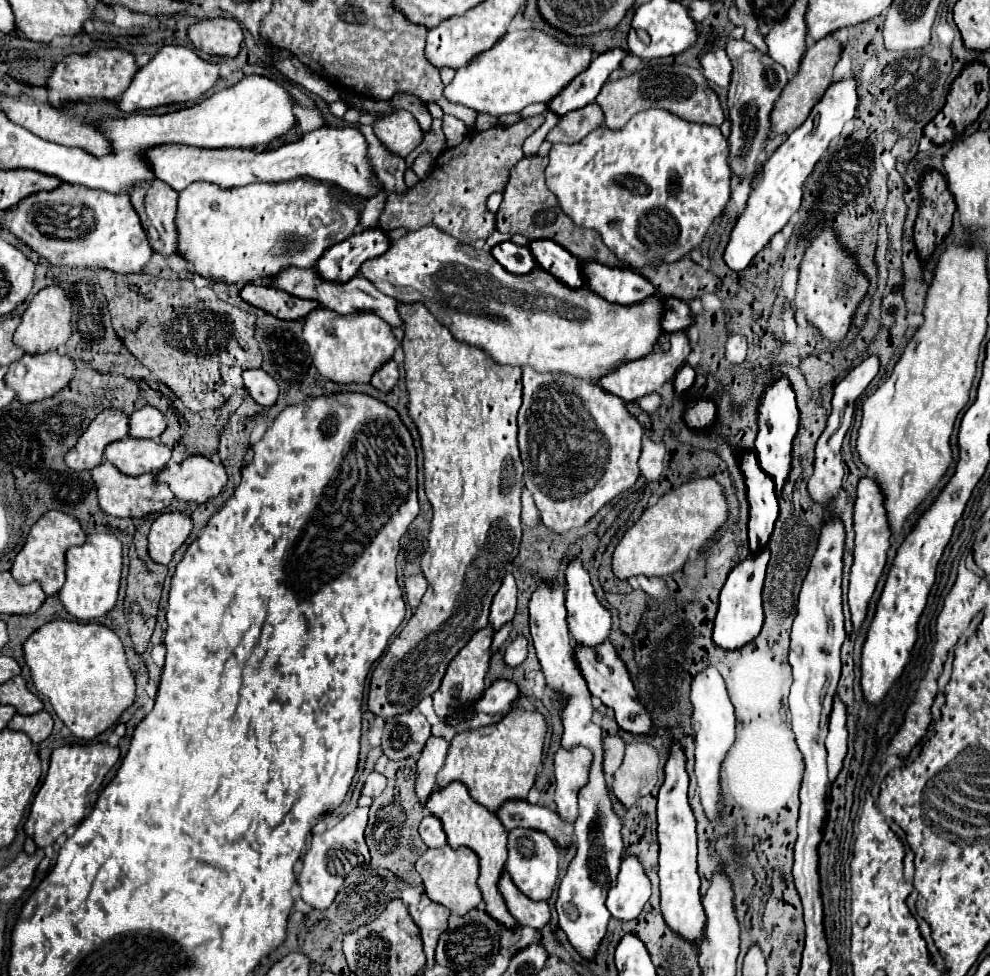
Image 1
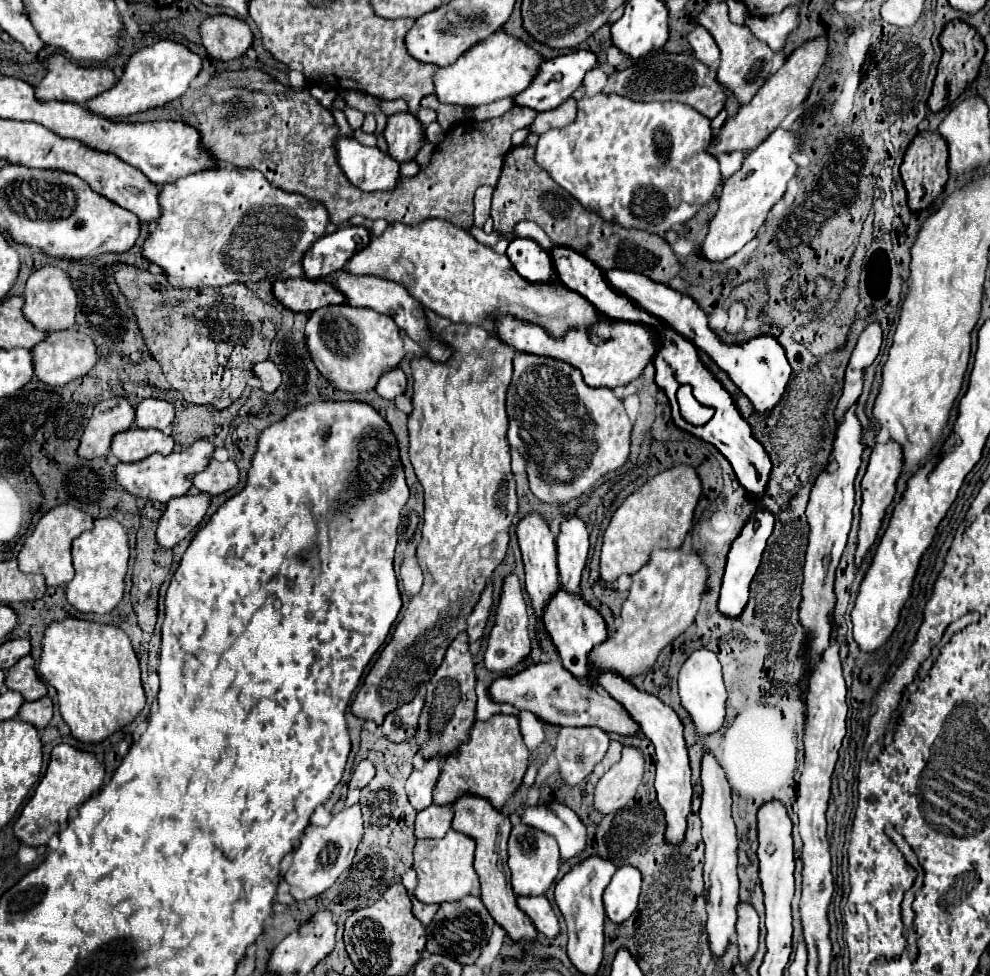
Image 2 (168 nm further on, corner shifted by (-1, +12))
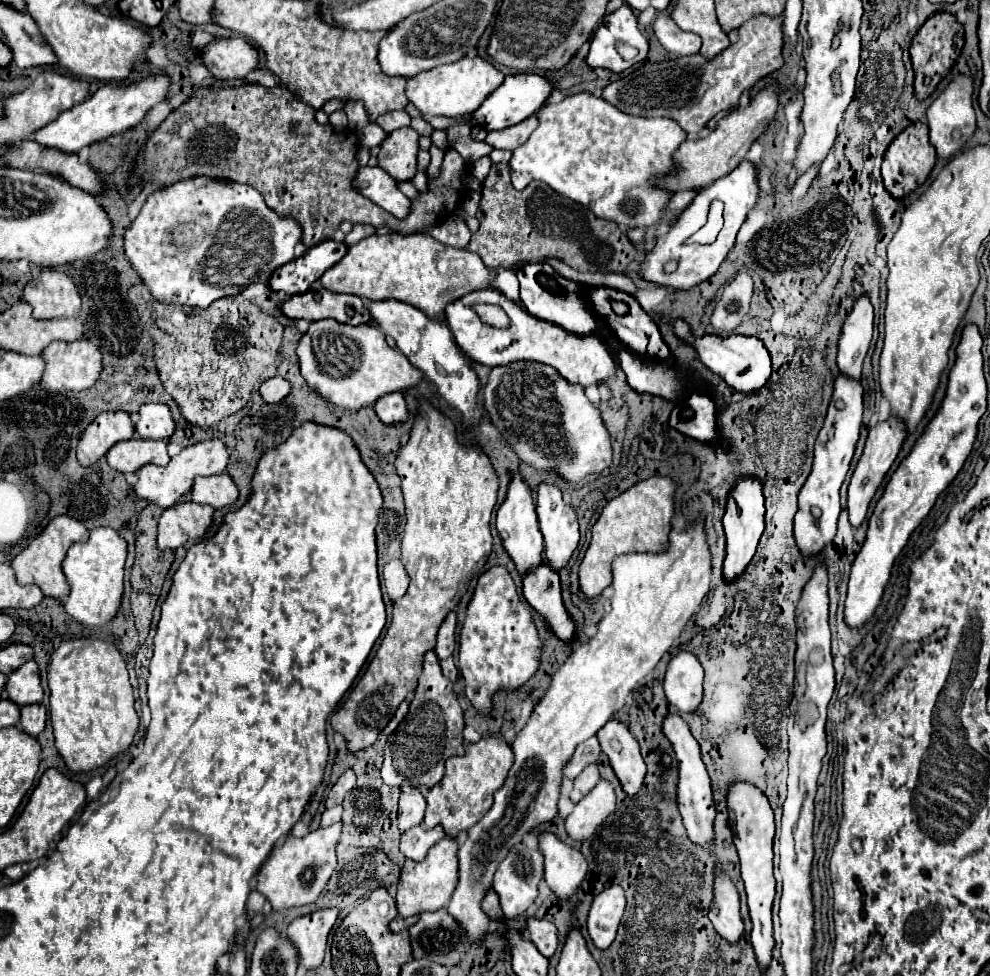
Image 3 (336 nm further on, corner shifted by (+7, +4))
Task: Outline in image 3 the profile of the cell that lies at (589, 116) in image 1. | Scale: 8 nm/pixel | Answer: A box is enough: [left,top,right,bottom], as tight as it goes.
[486,115,538,151]

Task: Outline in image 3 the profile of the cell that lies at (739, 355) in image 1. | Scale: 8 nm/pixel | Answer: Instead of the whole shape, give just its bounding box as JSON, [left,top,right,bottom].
[710,271,752,331]

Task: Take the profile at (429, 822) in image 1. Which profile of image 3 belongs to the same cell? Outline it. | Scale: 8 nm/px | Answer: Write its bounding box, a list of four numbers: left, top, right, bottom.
[400,825,444,861]

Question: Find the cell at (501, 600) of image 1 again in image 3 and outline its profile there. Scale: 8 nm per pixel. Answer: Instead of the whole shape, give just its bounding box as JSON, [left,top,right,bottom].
[434,613,456,659]

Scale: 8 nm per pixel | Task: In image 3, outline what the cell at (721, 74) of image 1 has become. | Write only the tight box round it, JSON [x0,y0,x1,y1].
[652,15,702,55]

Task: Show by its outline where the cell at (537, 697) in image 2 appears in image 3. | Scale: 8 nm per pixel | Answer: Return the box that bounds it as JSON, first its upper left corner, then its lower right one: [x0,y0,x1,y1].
[598,719,646,797]

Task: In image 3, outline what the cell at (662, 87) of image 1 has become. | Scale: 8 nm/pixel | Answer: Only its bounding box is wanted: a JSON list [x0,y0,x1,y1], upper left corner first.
[602,15,784,137]

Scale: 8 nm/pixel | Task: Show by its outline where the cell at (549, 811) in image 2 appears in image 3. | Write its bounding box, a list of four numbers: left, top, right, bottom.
[540,833,586,899]

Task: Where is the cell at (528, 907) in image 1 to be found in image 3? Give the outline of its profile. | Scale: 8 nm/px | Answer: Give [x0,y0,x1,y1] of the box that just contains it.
[528,919,558,959]

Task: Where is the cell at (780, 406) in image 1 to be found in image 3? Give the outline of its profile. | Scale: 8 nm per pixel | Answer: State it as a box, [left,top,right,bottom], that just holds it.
[674,319,772,393]

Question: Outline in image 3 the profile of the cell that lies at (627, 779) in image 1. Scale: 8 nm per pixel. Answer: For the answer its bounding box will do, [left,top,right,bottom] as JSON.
[564,781,616,841]

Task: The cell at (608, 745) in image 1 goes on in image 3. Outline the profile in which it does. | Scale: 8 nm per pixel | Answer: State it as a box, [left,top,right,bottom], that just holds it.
[570,765,600,803]

